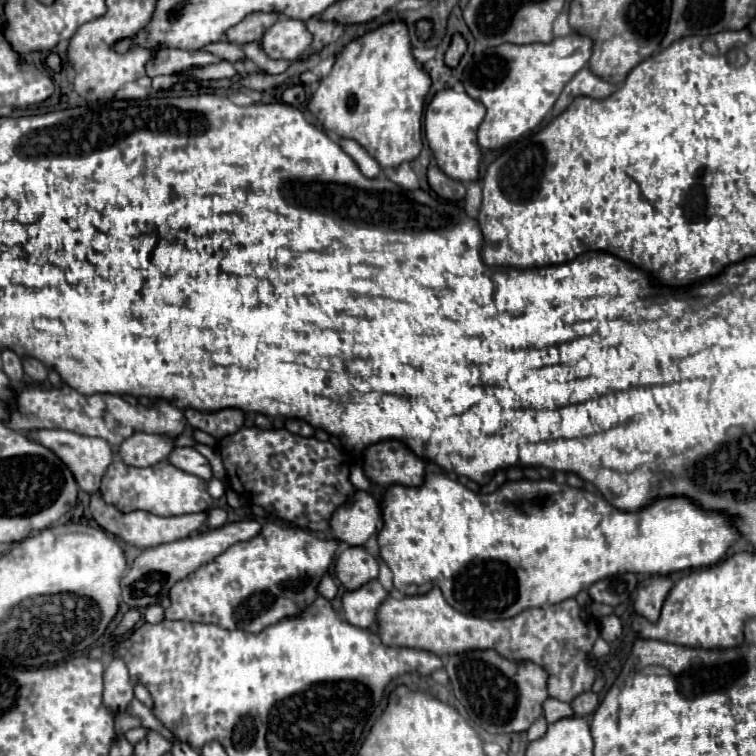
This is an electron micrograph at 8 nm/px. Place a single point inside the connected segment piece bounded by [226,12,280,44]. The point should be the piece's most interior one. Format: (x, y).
(252, 27)

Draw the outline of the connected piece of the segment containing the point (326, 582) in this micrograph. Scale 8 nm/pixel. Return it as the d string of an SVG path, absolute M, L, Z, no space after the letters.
M330 574L322 576L322 580L320 580L320 584L318 584L318 592L320 592L324 598L328 598L328 600L332 600L332 598L336 596L338 586L336 586L336 582L332 580L332 576L330 576Z

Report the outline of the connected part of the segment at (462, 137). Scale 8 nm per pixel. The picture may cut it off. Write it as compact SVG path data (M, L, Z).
M452 88L440 90L434 94L430 104L424 112L424 130L428 146L434 154L438 168L454 180L472 182L478 178L478 162L480 162L480 148L476 142L476 130L486 114L486 108L478 102L468 98L464 92L456 92Z

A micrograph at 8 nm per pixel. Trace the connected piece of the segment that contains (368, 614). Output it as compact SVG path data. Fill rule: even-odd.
M370 580L366 586L354 592L346 592L342 596L344 620L358 628L370 628L376 620L376 610L386 596L388 592L378 580Z

